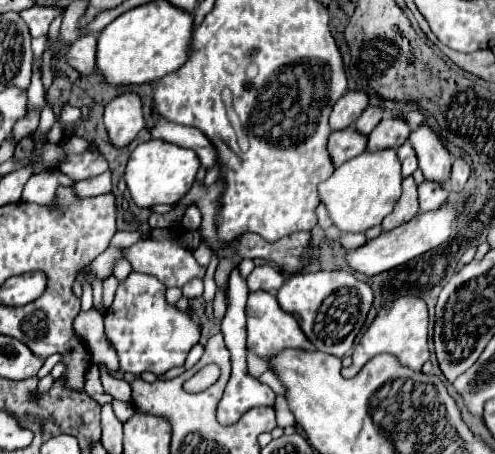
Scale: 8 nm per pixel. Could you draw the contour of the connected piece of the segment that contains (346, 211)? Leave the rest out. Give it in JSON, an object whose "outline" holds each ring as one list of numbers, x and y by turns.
{"outline":[[394,149,364,151,340,165,326,181,318,185,320,201,326,205,334,225,350,233,364,233,366,229,380,225,402,193,400,167,402,165]]}

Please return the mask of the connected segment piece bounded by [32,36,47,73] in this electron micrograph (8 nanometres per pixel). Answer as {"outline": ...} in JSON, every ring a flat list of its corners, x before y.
{"outline":[[47,36,32,39,32,50,35,54,36,62,39,67,40,73,42,71,42,56,46,49]]}

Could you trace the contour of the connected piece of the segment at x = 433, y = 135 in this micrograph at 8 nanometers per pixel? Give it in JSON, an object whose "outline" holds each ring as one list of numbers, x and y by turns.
{"outline":[[422,125,410,133,408,143,414,147,414,151,418,155,418,165,422,169,424,177,430,181,446,183,450,177,452,155,448,153,440,135,432,127]]}

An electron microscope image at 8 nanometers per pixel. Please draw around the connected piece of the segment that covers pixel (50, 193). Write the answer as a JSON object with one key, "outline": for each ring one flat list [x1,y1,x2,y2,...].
{"outline":[[50,169,50,171,40,171,34,173,28,183,24,185,22,191,22,201,24,203,36,203,52,209,54,199,56,199,56,189,58,185,72,185,70,177,64,177,60,169]]}

